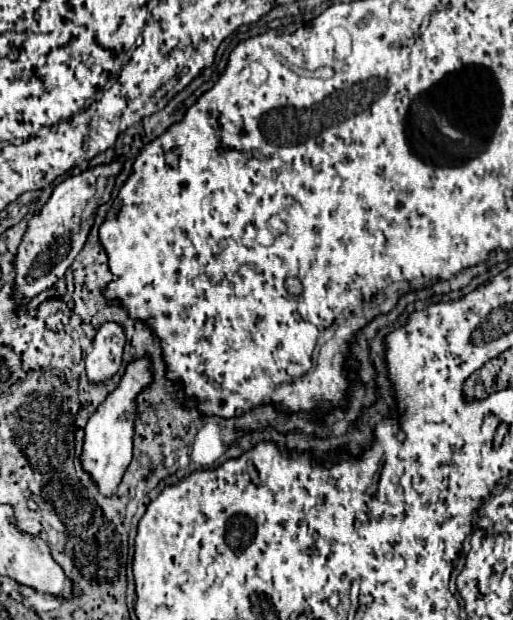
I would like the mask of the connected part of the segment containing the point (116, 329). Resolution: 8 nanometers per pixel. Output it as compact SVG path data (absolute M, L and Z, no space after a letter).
M104 322L94 338L94 344L86 356L86 374L90 382L102 384L112 378L120 364L126 344L124 328L118 322Z

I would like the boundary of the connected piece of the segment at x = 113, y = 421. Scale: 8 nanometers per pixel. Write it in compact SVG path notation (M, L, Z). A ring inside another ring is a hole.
M136 358L128 362L126 372L118 384L118 388L108 394L108 398L98 406L98 410L90 416L86 424L86 438L84 438L84 450L80 456L82 468L90 472L90 476L96 480L100 492L104 496L112 496L132 460L132 446L134 446L134 426L136 426L136 414L138 394L148 388L154 382L152 372L152 360L148 358Z

